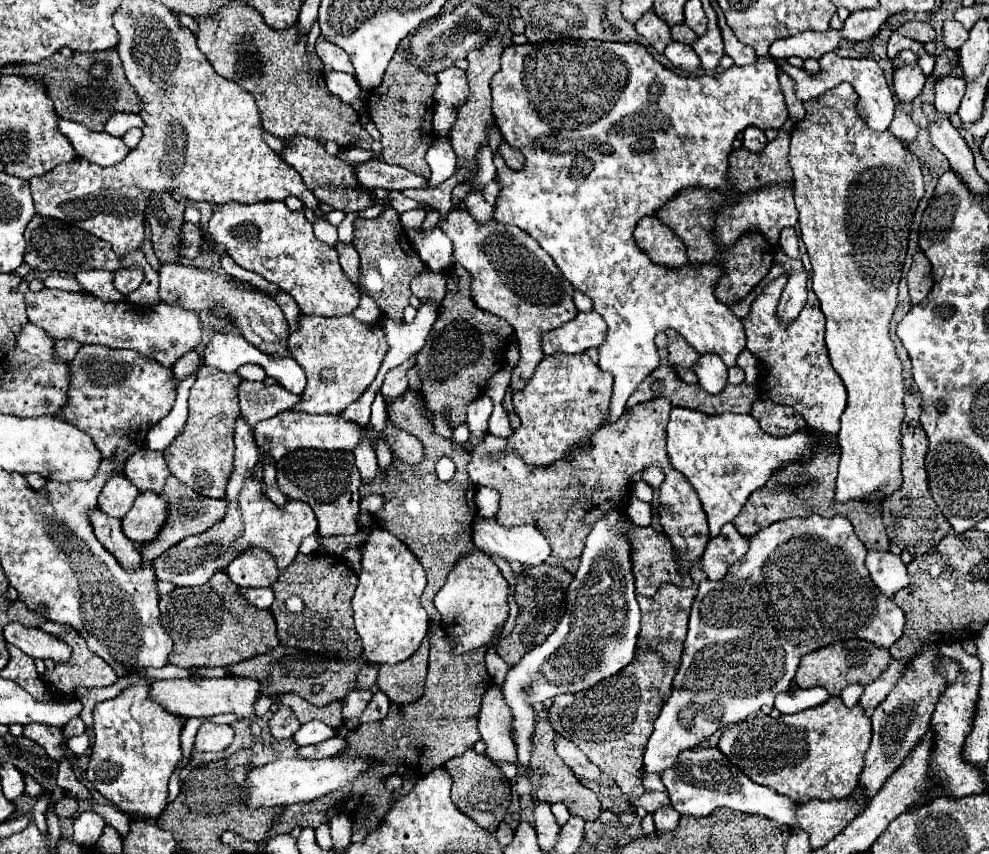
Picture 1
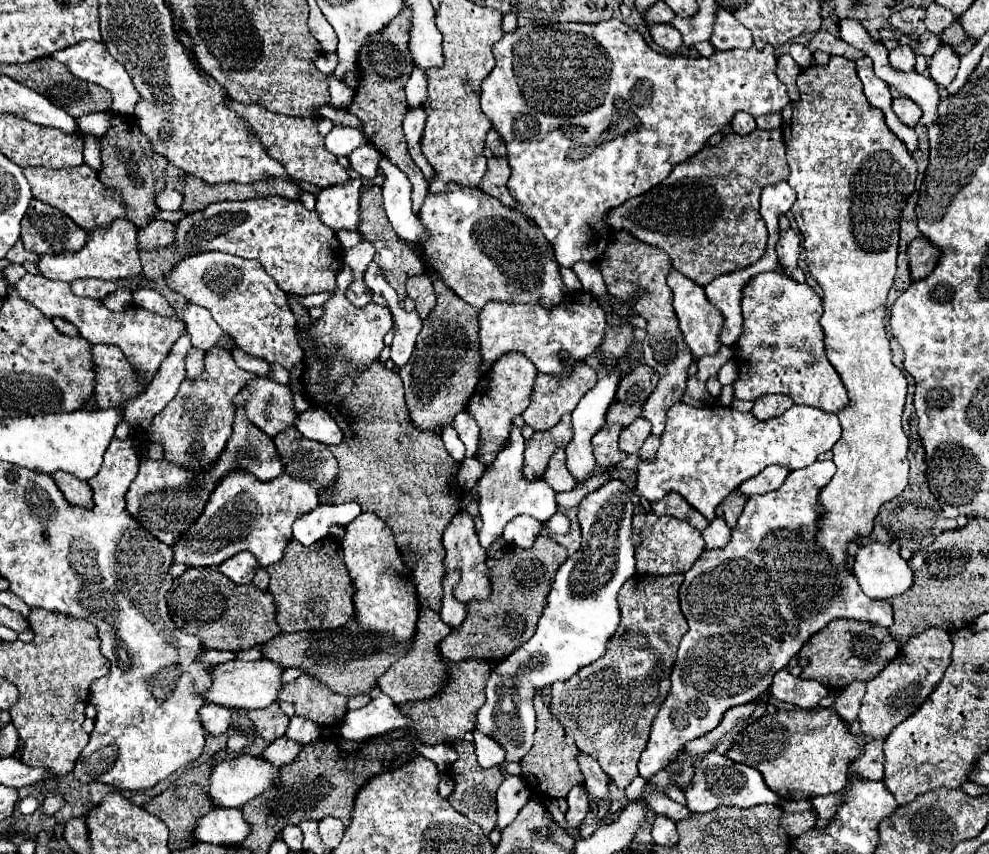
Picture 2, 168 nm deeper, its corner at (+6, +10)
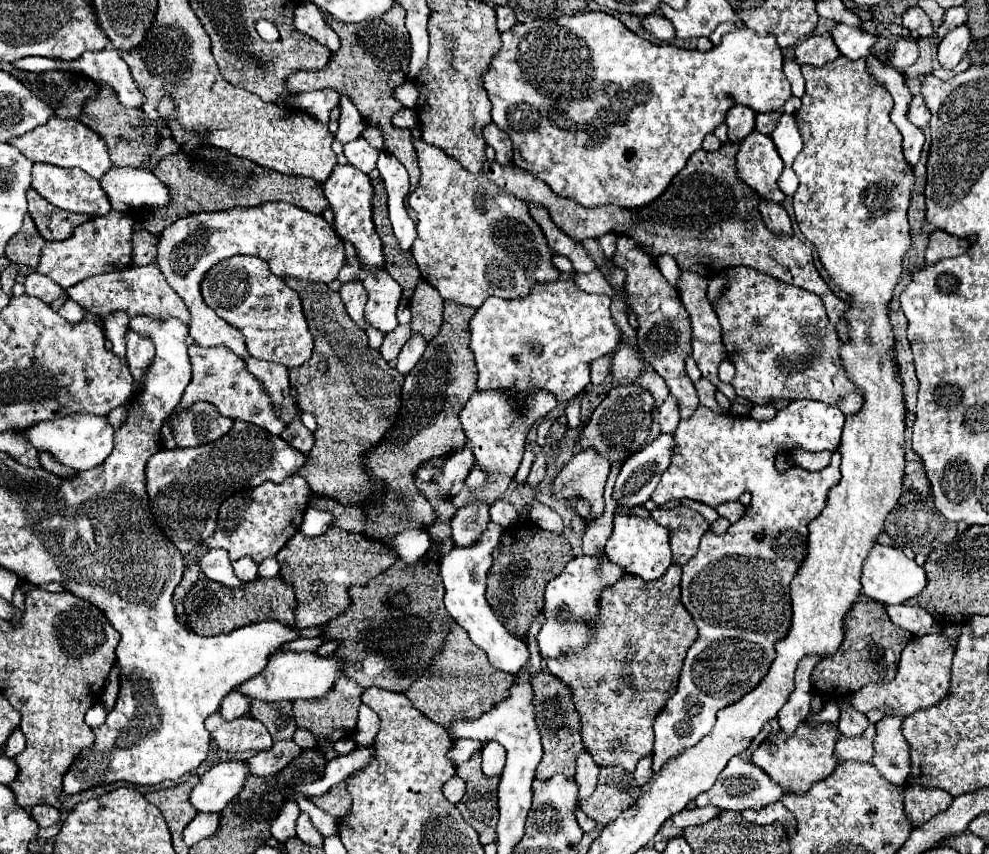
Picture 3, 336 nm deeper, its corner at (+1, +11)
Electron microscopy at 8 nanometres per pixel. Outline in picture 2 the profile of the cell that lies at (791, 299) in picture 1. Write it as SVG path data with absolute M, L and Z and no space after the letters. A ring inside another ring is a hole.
M793 230L781 232L777 254L779 254L779 266L789 276L797 268L797 262L799 262L799 236Z

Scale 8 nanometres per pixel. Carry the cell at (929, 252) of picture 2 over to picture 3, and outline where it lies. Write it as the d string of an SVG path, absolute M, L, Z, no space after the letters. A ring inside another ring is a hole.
M938 229L930 235L930 243L926 249L926 263L936 263L938 259L944 259L944 257L962 255L968 251L968 247L970 247L968 239L948 235L946 231Z

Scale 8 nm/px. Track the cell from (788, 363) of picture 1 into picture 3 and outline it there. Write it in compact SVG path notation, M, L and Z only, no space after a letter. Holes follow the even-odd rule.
M750 267L724 269L728 287L712 303L720 325L726 357L736 367L732 387L750 403L812 399L854 415L864 405L862 391L848 379L838 359L838 335L826 317L822 299L800 287L782 283Z

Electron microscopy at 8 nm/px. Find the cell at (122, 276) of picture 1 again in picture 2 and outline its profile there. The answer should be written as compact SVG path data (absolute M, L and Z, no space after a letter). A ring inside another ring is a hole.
M119 218L105 230L89 232L89 240L83 250L75 254L57 254L57 256L41 256L37 268L49 280L71 282L75 278L99 278L99 280L123 280L125 276L139 276L141 262L137 250L137 228L127 220Z

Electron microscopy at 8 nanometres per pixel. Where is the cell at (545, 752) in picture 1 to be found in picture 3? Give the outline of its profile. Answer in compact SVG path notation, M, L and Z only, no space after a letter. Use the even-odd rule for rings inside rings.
M536 671L530 677L532 689L534 689L534 721L538 723L538 731L542 737L542 747L544 747L544 757L536 769L536 777L538 779L550 779L556 773L564 773L568 777L574 777L574 765L576 765L576 757L578 753L584 749L582 745L582 721L580 715L572 703L572 695L570 695L570 687L566 687L566 683L558 681L556 675L552 675L550 671Z

